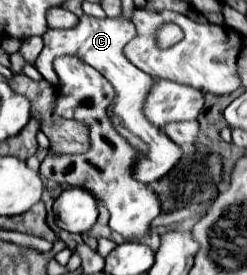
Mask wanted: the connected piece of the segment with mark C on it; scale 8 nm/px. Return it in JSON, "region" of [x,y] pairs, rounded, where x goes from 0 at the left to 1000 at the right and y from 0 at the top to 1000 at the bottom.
{"region":[[[336,58],[320,73],[320,87],[296,109],[190,109],[174,124],[174,182],[158,196],[158,211],[142,218],[142,247],[166,262],[166,276],[206,298],[215,313],[231,313],[231,269],[215,255],[215,211],[247,204],[247,196],[304,196],[328,204],[328,218],[344,218],[360,240],[377,240],[385,255],[401,255],[457,313],[466,313],[466,371],[457,393],[441,393],[441,415],[457,429],[457,451],[474,458],[474,473],[522,509],[522,524],[538,524],[563,545],[563,575],[538,604],[538,640],[563,662],[611,669],[652,655],[733,575],[733,545],[717,524],[700,524],[652,473],[603,458],[595,429],[579,429],[579,371],[587,371],[587,342],[603,335],[603,313],[619,298],[619,284],[571,255],[555,255],[555,240],[538,240],[506,204],[498,204],[498,167],[547,131],[547,95],[538,73],[522,58],[474,58],[474,65],[368,65],[368,58]]]}

